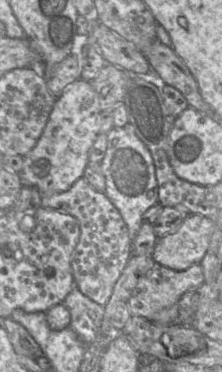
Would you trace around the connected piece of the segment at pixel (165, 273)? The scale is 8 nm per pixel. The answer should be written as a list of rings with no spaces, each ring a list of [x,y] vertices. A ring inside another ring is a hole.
[[[155,264],[138,281],[133,290],[127,307],[131,317],[144,317],[162,325],[179,325],[173,322],[179,316],[177,306],[182,296],[205,282],[204,273],[200,264],[195,264],[184,271],[175,271],[165,266]]]

